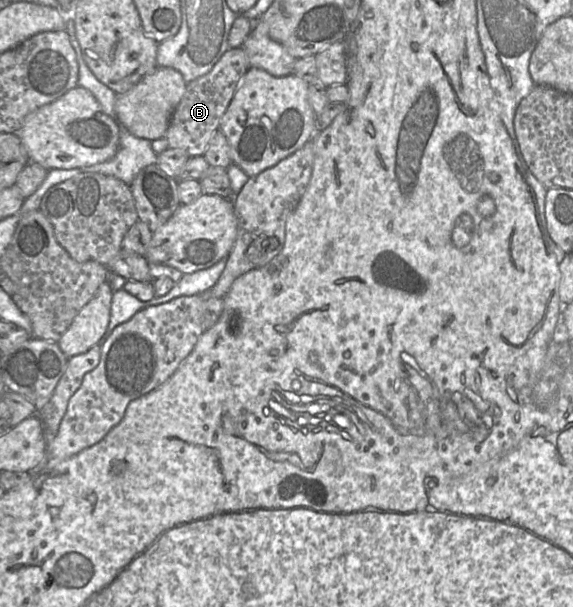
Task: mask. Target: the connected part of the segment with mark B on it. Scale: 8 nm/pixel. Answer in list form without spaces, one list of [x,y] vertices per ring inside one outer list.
[[[229,48],[208,73],[187,83],[166,130],[169,148],[184,150],[191,157],[203,156],[212,135],[220,130],[220,120],[249,68],[244,49]]]

